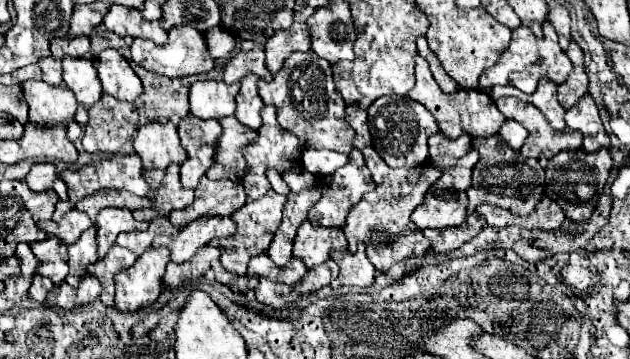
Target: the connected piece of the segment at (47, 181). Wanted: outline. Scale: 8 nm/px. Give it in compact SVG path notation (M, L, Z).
M36 163L30 173L26 175L26 185L32 191L46 191L46 189L56 189L62 201L68 201L66 195L66 185L56 177L56 167L52 163Z

